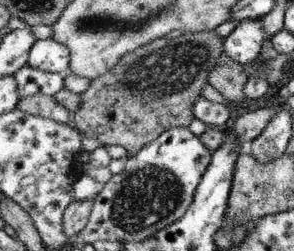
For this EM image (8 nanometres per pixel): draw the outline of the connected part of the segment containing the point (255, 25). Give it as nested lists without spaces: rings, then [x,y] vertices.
[[[244,20],[225,37],[223,47],[230,59],[242,65],[249,64],[261,52],[265,38],[263,20]]]

